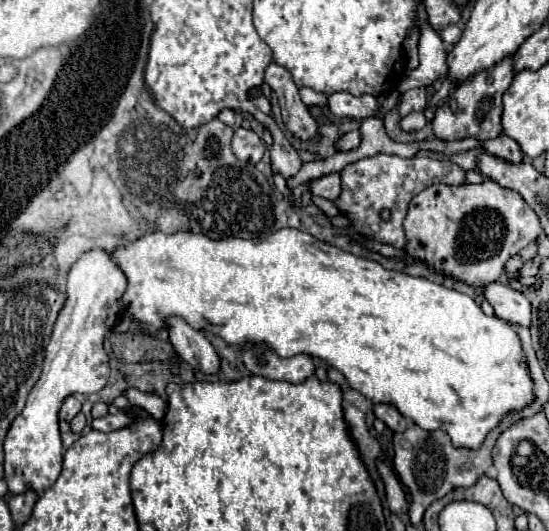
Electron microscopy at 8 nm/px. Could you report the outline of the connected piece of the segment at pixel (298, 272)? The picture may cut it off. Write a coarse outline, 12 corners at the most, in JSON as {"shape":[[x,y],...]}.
{"shape":[[299,229],[153,231],[119,303],[319,357],[477,449],[533,401],[513,327]]}

